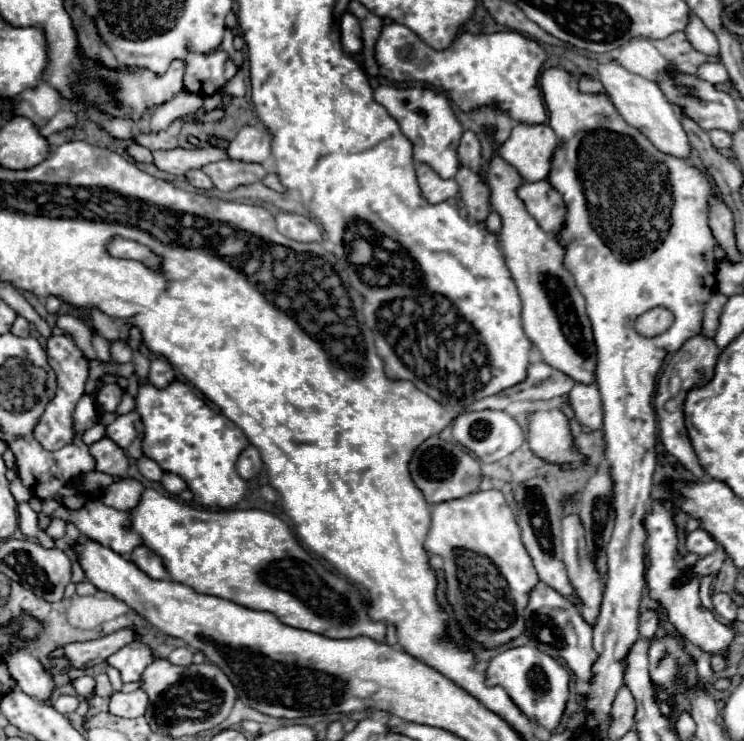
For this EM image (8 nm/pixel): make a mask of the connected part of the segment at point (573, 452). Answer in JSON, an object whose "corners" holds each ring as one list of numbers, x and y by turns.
{"corners":[[561,410,529,414,529,446,547,462,577,466,583,460,573,444,567,416]]}

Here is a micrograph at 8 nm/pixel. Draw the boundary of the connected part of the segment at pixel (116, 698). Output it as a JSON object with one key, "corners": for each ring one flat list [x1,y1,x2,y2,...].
{"corners":[[145,690,135,692,115,692,109,700,109,712,121,718,137,718,147,710,149,696]]}

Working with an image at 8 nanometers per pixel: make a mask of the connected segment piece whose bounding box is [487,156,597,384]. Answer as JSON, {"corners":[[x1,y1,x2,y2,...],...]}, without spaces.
{"corners":[[493,156,487,168,487,186,491,190,491,206,499,212,503,222,499,246,503,248,505,264,523,302,523,330,549,366,565,372,575,382,593,384,597,360,593,356,593,332,585,314,585,298,575,288,573,276,563,268,565,250,553,234,543,232,533,216,529,216,525,204,517,196,517,184,521,184,517,170]]}

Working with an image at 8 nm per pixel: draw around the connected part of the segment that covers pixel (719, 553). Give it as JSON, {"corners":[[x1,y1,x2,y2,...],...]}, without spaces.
{"corners":[[719,546,715,552,711,552,709,556,701,558,701,560,697,562,697,564,705,564,705,566,697,566,697,564,695,564,695,566,691,566,691,572,693,572,693,574,699,574,699,576,717,574,717,572,721,570,725,558,727,558,727,554,725,554,725,550]]}

